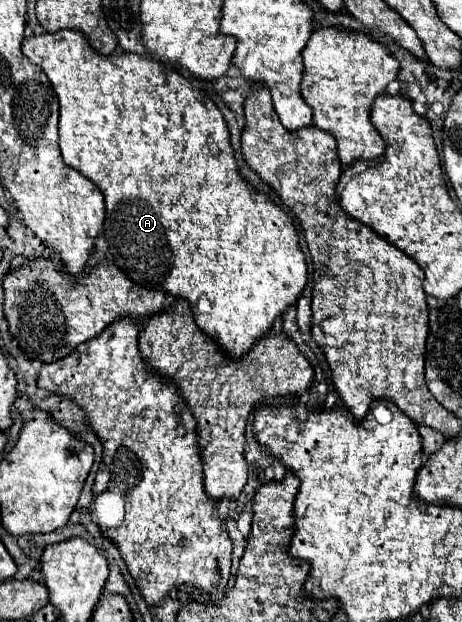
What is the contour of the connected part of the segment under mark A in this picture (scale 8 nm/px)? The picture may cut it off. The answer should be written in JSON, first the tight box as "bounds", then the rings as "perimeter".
{"bounds":[22,31,306,359],"perimeter":[[[58,31],[58,33],[42,33],[34,35],[30,39],[24,39],[22,43],[22,53],[42,71],[48,75],[58,101],[60,101],[60,149],[64,161],[80,171],[84,177],[88,177],[104,195],[106,201],[106,213],[108,219],[104,223],[104,237],[108,243],[108,251],[112,253],[112,259],[116,267],[132,279],[136,285],[142,287],[158,287],[176,299],[186,299],[194,311],[194,321],[196,325],[210,337],[214,343],[226,353],[228,359],[240,359],[244,357],[252,345],[262,339],[276,323],[276,319],[282,319],[284,311],[292,307],[300,293],[306,287],[306,261],[304,253],[300,251],[298,245],[298,235],[294,229],[292,219],[276,207],[268,197],[256,193],[238,173],[236,161],[234,161],[234,151],[230,147],[230,133],[226,127],[226,121],[218,107],[214,105],[212,99],[206,97],[206,93],[198,91],[190,79],[186,79],[182,73],[176,73],[174,69],[164,69],[160,61],[144,57],[144,55],[134,55],[134,53],[122,53],[122,55],[110,55],[102,57],[98,55],[90,45],[86,45],[86,39],[80,31]]]}

